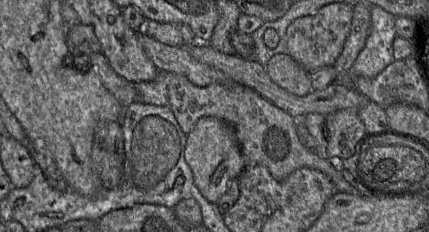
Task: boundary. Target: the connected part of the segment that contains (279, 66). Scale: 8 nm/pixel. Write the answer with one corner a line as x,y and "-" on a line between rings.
287,53
276,54
265,65
271,80
296,96
312,91
310,74

